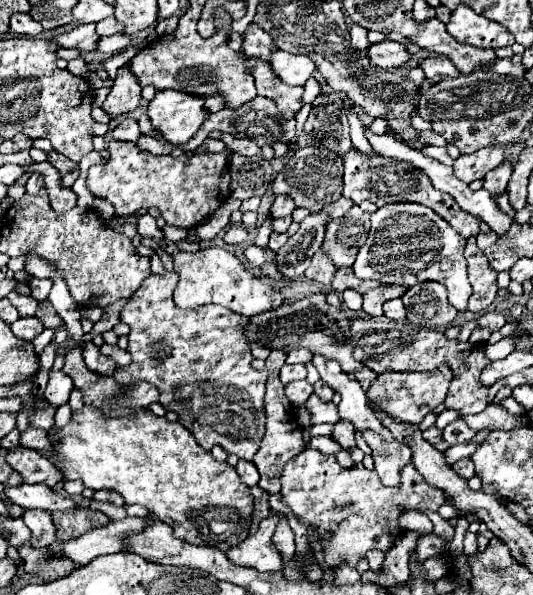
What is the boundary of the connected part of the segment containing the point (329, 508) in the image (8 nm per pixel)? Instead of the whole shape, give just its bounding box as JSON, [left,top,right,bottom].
[280,449,446,569]

